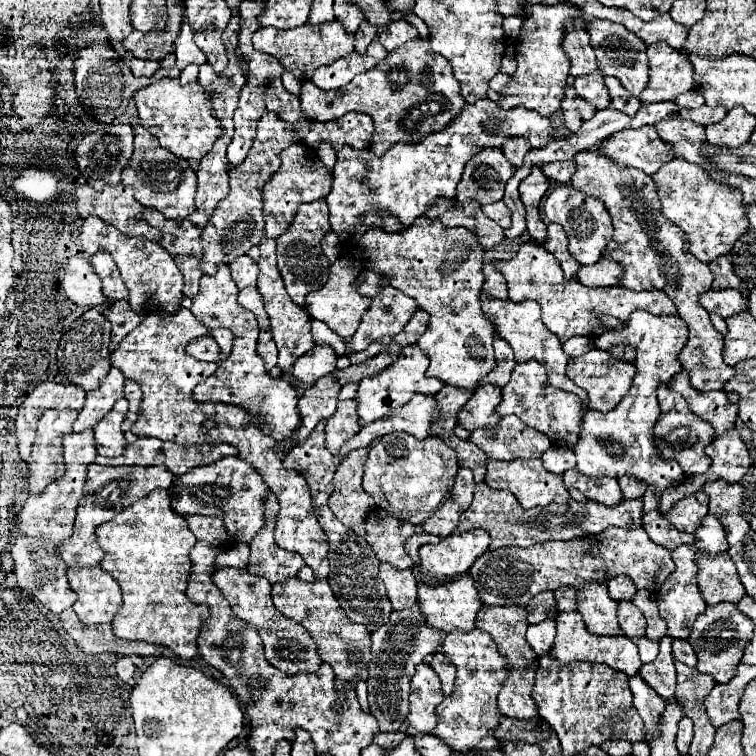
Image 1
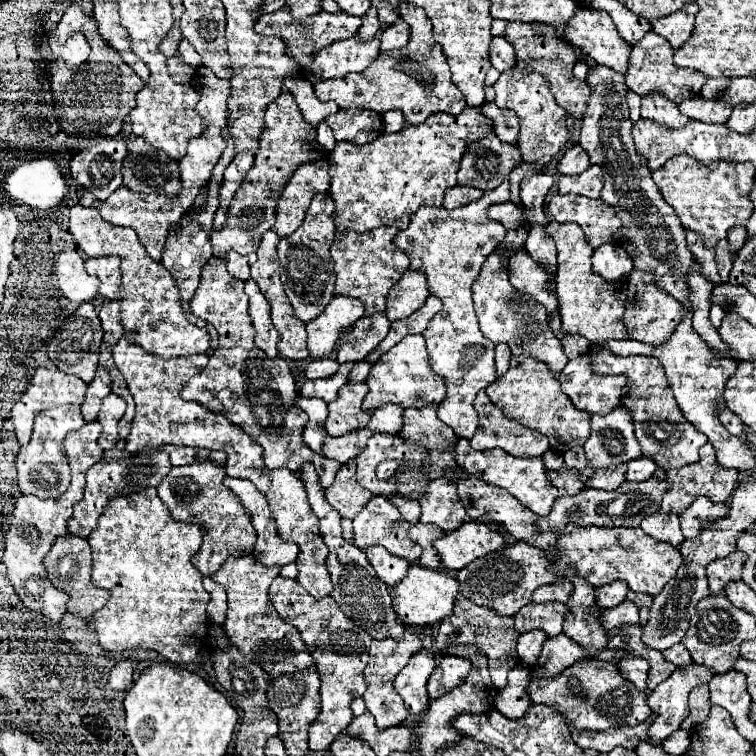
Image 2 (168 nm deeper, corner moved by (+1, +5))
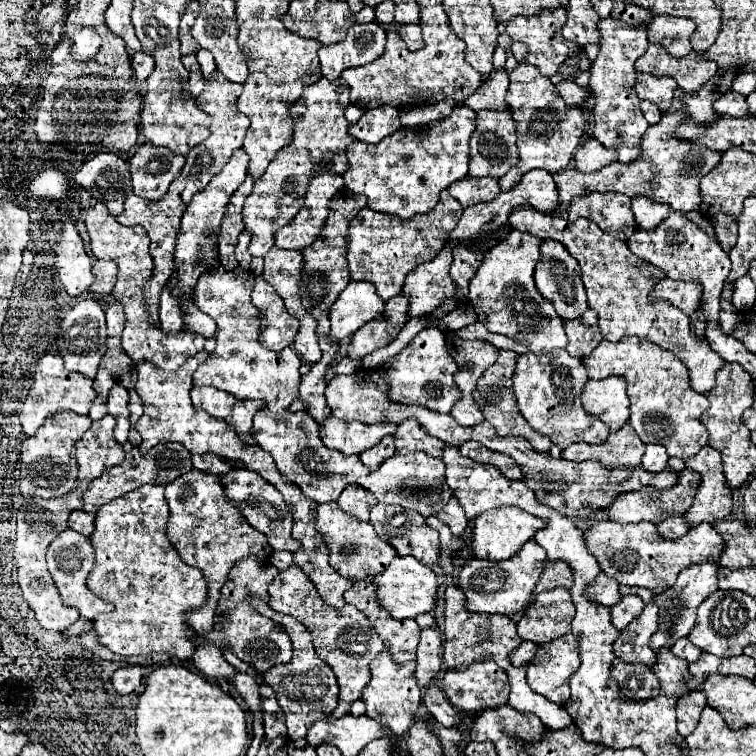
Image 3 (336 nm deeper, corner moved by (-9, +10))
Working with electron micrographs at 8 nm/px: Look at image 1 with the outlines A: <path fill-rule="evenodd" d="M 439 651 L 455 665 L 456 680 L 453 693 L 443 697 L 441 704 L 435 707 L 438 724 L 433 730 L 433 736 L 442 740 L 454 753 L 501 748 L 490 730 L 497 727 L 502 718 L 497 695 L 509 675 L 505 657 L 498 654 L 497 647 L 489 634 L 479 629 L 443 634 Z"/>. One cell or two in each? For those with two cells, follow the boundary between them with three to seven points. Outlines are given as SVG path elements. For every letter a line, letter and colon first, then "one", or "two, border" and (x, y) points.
A: one

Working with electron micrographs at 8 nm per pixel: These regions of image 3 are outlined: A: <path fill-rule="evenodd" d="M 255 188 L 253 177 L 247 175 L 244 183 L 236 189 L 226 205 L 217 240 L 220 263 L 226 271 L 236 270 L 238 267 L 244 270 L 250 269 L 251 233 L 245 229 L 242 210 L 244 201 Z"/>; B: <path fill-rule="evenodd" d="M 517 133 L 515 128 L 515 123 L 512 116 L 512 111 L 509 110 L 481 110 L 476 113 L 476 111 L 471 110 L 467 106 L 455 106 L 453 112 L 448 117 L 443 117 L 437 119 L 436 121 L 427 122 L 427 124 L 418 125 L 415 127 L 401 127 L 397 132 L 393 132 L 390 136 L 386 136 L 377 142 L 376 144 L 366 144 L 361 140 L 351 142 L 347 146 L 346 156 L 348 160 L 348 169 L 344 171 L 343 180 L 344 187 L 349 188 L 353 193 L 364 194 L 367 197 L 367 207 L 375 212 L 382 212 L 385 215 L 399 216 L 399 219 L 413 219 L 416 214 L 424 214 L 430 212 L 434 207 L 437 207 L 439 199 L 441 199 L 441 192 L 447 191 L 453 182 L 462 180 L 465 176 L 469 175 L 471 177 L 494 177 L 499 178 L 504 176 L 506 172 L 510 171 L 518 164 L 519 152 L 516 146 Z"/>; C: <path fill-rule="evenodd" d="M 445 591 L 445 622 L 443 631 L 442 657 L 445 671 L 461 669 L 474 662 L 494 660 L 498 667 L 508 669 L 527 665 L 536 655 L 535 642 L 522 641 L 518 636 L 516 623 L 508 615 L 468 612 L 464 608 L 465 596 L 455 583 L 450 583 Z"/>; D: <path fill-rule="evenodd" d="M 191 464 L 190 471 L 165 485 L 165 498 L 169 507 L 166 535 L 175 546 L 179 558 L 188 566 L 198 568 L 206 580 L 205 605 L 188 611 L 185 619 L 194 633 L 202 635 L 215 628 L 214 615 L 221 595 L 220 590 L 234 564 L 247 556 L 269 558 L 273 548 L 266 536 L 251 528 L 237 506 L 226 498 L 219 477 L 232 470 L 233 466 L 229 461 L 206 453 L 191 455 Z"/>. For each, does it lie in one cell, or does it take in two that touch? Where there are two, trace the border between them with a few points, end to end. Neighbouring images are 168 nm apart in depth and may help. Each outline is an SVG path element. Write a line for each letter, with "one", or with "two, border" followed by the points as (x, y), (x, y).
A: two, border (245, 230), (238, 236), (234, 246), (234, 254), (239, 266)
B: two, border (476, 113), (474, 118), (475, 128), (468, 140), (468, 174)
C: two, border (522, 643), (509, 654), (511, 664)
D: two, border (192, 468), (206, 471), (219, 476)

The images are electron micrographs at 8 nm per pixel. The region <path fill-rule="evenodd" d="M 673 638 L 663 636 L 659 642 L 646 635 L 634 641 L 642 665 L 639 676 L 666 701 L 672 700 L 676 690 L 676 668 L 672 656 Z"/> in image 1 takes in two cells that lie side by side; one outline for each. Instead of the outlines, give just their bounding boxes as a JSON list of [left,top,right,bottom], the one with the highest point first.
[[634,635,660,664],[639,636,676,701]]

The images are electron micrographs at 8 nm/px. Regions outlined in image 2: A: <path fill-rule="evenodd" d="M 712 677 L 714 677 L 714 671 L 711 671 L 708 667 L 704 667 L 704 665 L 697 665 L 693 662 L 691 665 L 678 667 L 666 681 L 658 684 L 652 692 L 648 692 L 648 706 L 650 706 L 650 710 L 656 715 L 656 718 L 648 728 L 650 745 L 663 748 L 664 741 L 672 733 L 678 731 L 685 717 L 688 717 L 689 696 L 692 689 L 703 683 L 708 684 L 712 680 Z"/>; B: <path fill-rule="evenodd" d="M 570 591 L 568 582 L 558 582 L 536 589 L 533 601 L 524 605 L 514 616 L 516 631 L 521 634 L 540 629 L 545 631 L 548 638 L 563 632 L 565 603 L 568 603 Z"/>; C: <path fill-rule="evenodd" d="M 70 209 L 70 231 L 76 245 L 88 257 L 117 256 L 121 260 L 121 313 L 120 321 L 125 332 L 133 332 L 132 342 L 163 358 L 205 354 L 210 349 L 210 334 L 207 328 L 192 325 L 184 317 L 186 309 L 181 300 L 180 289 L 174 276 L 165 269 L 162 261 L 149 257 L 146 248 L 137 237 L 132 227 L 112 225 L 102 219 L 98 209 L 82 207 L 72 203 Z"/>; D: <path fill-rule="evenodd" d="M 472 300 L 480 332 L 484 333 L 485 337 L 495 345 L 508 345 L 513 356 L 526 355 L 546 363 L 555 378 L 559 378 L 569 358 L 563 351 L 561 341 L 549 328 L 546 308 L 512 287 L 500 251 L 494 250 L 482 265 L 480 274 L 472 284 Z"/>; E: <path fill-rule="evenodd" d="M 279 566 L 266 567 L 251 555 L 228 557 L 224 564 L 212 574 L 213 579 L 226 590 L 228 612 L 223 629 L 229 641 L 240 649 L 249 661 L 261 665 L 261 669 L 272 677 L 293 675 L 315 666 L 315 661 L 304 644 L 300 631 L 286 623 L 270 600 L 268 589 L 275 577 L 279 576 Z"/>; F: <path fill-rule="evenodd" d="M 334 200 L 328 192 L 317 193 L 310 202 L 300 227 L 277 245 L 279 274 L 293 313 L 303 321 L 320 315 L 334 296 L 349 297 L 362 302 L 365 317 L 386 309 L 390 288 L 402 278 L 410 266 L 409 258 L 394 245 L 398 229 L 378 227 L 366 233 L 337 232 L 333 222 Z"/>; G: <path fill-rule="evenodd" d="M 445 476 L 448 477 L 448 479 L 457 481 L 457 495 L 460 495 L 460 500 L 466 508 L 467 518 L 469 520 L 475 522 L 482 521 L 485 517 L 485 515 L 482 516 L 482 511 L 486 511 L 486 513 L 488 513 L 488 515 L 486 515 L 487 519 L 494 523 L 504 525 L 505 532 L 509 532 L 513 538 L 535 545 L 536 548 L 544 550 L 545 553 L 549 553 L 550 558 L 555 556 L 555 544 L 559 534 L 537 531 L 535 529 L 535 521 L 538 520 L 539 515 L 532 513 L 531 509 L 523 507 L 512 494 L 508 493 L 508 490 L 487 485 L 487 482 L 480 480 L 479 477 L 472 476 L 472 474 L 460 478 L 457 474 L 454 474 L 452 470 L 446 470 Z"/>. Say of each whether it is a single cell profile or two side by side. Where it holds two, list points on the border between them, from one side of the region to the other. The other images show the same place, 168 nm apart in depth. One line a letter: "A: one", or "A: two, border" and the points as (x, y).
A: one
B: two, border (533, 600), (542, 602), (558, 600), (564, 604)
C: one
D: one
E: one
F: two, border (336, 231), (333, 234), (334, 238), (329, 247), (329, 255), (334, 269), (334, 295)
G: one

